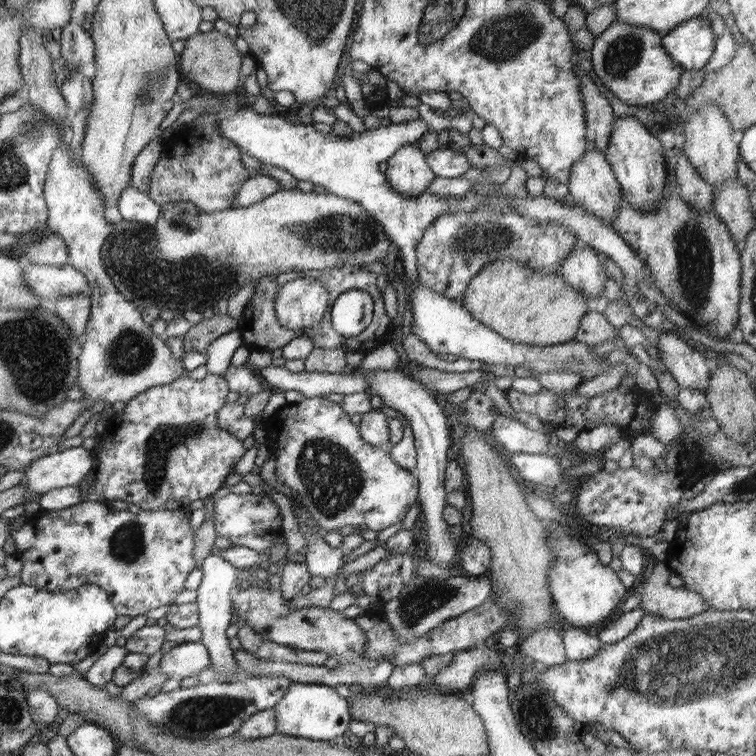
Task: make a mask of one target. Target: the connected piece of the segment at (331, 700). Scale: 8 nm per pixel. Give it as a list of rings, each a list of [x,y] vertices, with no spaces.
[[[293,682],[284,698],[273,709],[276,715],[276,733],[328,742],[338,742],[347,736],[350,704],[340,694],[336,694],[333,686]]]

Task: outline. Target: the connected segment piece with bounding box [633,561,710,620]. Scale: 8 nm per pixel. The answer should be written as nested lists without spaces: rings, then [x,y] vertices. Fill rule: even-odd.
[[[659,561],[654,564],[652,574],[645,579],[639,579],[634,592],[640,595],[640,606],[638,608],[642,611],[646,611],[646,614],[652,614],[665,617],[667,620],[682,620],[692,618],[692,616],[698,616],[702,612],[710,609],[704,601],[702,595],[696,593],[696,591],[690,591],[687,587],[674,588],[667,583],[669,568],[665,561]]]

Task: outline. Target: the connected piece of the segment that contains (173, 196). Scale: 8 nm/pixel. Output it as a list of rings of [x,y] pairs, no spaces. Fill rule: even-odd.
[[[202,114],[188,126],[179,124],[168,134],[169,139],[164,143],[162,156],[152,170],[148,193],[152,200],[163,205],[170,202],[184,201],[197,205],[200,212],[220,212],[235,206],[235,198],[248,181],[248,170],[244,170],[240,156],[242,151],[234,142],[224,138],[218,130],[218,118],[214,114]]]

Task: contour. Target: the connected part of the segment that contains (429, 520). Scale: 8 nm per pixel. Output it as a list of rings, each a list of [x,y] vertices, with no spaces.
[[[405,370],[367,371],[367,381],[369,382],[368,392],[378,395],[382,399],[383,406],[400,412],[412,428],[417,447],[417,466],[413,473],[421,482],[421,495],[418,498],[423,510],[422,528],[426,530],[428,559],[432,563],[448,568],[453,573],[459,573],[457,550],[460,541],[450,536],[449,524],[443,518],[443,510],[448,504],[448,491],[444,486],[445,468],[453,452],[448,418],[442,412],[444,405],[439,401],[439,397],[432,394],[422,383],[412,379]]]

